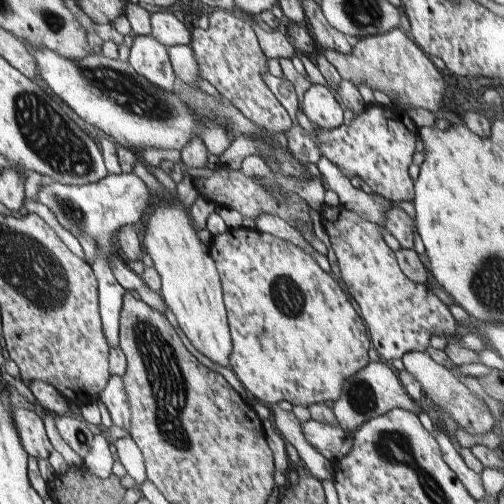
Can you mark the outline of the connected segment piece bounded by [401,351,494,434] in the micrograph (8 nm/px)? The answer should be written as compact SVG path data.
M425 351L407 352L401 359L405 369L421 384L430 400L447 412L459 428L474 434L487 433L492 429L494 418L486 403L460 383L460 379L449 368L434 362Z

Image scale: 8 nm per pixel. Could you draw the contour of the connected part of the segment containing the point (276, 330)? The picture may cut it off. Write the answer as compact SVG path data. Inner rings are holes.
M236 226L236 228L227 229L222 234L209 236L209 242L212 258L215 259L219 277L222 279L227 318L230 320L233 349L231 350L228 366L239 378L244 388L250 394L254 394L260 402L264 402L264 404L269 404L270 406L281 400L286 400L286 402L290 402L293 405L306 406L307 408L318 403L335 402L341 395L345 380L348 380L348 378L354 376L358 371L361 371L370 362L368 348L371 345L365 322L358 316L354 306L352 306L352 302L350 302L350 298L342 291L335 277L324 272L322 267L316 262L316 259L305 250L302 250L302 248L298 248L295 244L286 242L271 234L261 233L256 229Z

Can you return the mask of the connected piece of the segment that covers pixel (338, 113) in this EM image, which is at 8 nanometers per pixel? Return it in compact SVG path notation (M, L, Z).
M311 85L304 95L304 114L320 129L342 126L343 110L334 94L323 85Z

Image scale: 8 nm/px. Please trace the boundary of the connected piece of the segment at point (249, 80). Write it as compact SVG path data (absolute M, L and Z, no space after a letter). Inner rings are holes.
M218 8L208 15L208 28L198 27L191 33L190 46L198 63L200 76L208 80L224 99L240 109L246 118L260 125L260 128L272 133L288 132L293 125L292 120L264 82L263 76L268 68L267 58L258 44L251 22Z

